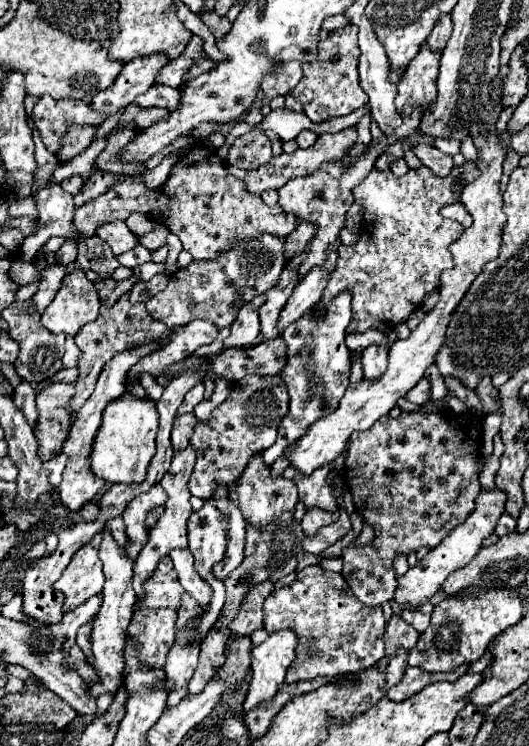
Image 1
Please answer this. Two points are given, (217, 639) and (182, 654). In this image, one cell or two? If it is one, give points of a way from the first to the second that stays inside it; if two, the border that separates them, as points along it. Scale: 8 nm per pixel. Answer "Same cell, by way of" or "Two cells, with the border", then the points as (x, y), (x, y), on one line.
Two cells, with the border (188, 686), (188, 683), (192, 680), (194, 671), (196, 670), (196, 667), (199, 663), (201, 644)

